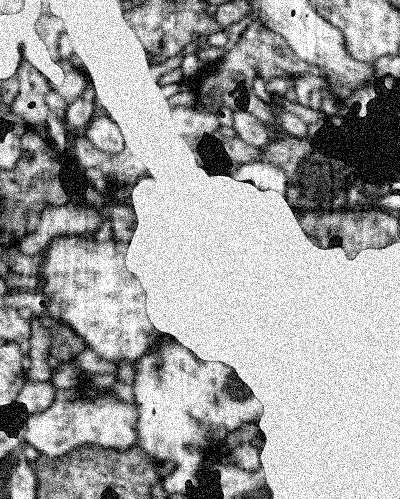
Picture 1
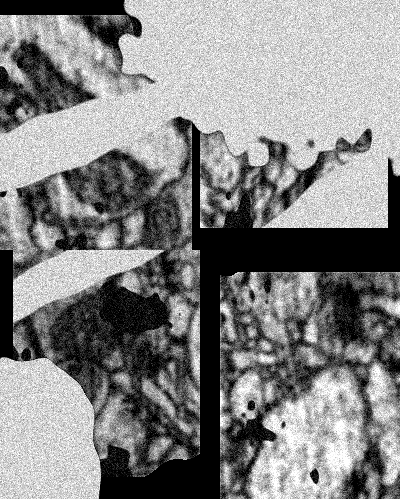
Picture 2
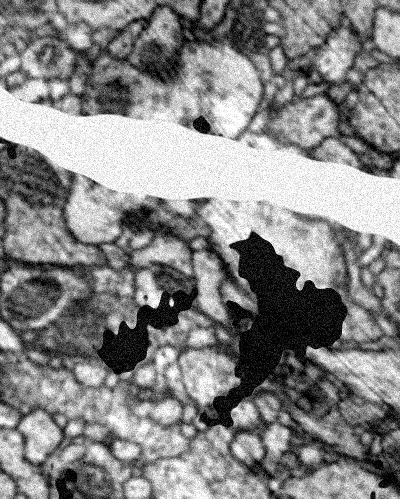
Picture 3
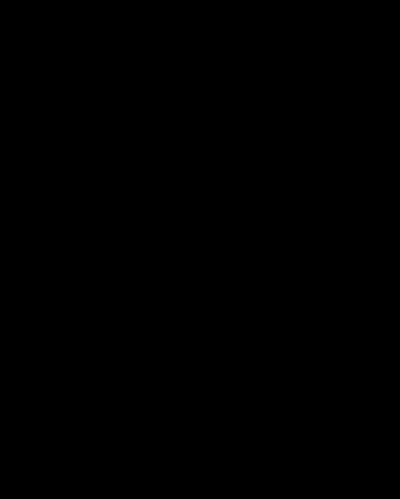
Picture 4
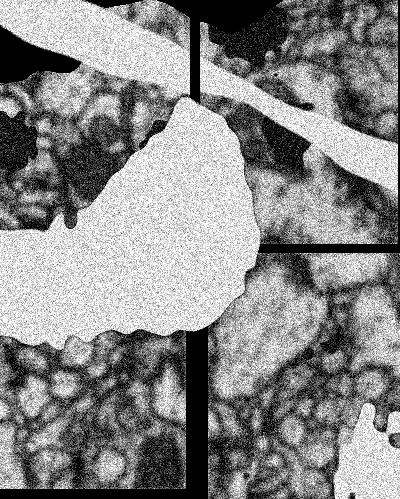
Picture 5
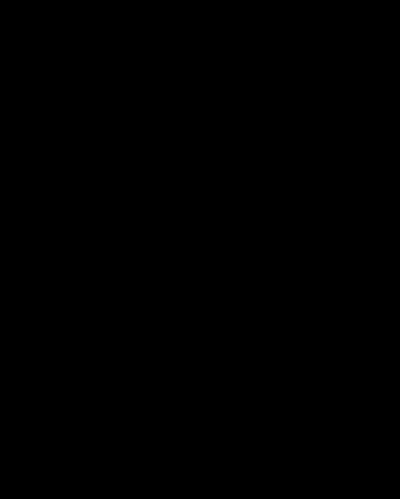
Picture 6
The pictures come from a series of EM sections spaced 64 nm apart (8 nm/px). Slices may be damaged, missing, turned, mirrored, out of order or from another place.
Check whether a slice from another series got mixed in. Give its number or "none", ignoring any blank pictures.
none

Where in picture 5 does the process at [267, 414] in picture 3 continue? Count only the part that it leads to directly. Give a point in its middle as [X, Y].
[52, 411]

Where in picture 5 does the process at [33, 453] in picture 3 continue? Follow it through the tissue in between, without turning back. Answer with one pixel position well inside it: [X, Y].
[41, 212]

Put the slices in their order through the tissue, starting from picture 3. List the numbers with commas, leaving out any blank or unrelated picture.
3, 2, 1, 5

